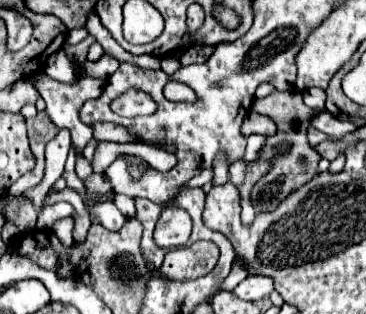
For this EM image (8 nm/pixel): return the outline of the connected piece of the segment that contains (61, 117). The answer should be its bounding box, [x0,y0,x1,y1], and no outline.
[34,74,104,156]

